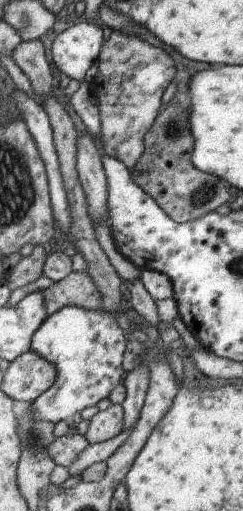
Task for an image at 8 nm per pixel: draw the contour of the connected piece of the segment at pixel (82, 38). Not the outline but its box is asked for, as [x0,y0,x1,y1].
[49,20,103,80]

